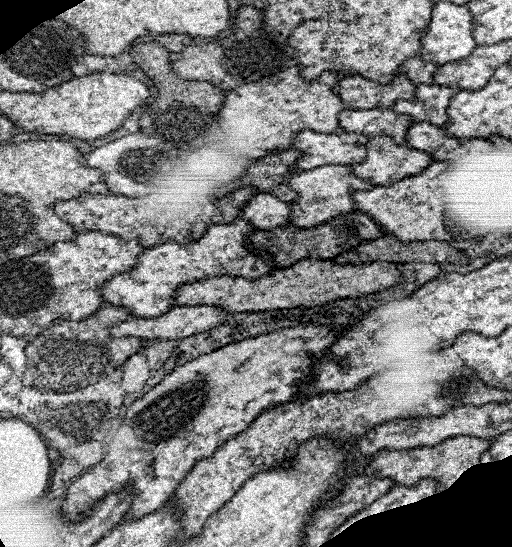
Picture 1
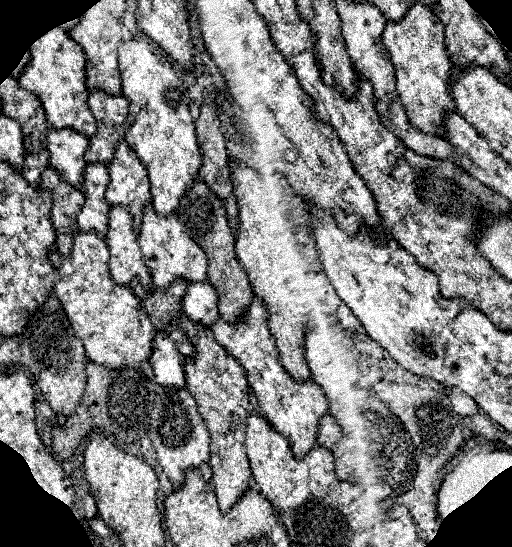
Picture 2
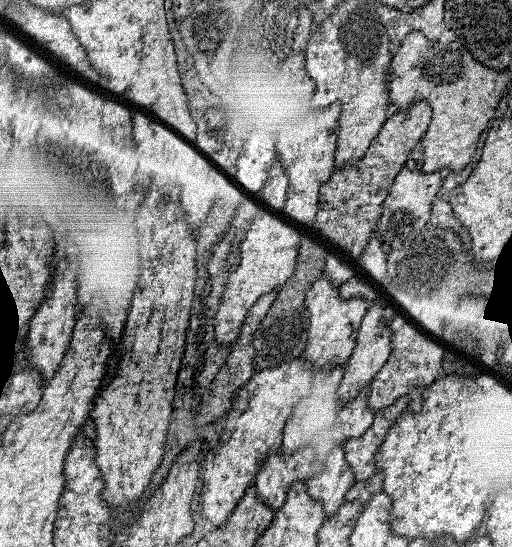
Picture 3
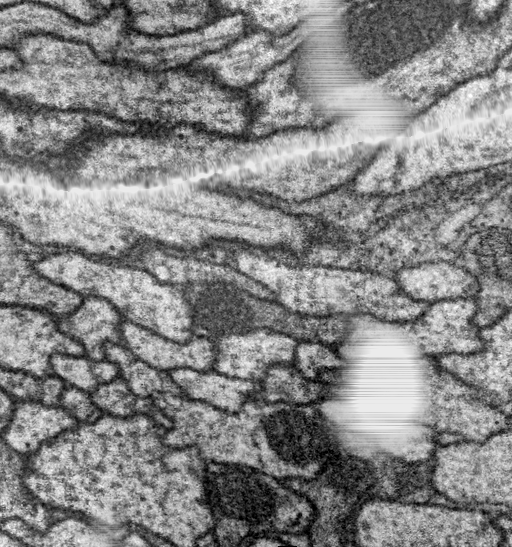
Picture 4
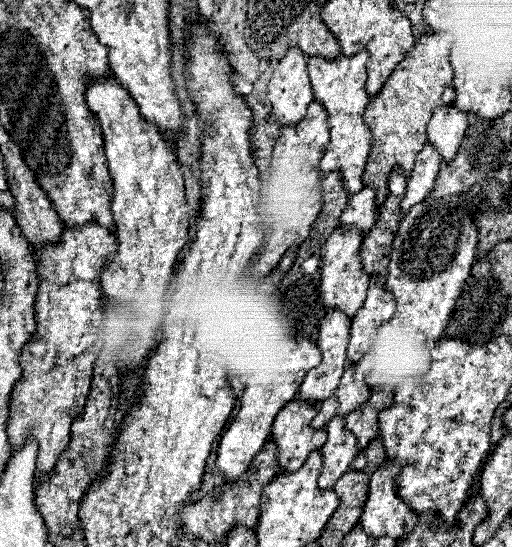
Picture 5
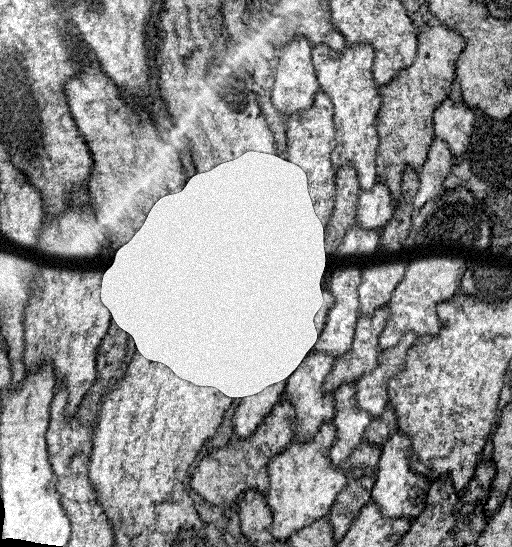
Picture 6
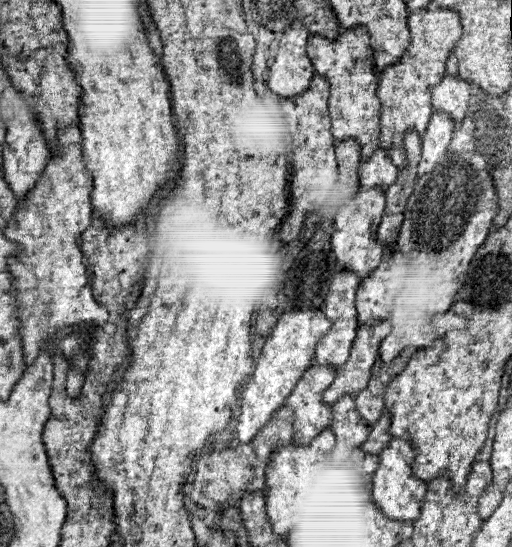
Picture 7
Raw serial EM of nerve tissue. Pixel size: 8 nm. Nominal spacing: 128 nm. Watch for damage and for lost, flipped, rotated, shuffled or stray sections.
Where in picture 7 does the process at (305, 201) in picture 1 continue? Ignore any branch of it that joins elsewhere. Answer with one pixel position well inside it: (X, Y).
(355, 243)

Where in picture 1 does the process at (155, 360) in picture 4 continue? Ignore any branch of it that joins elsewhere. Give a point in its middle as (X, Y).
(386, 162)

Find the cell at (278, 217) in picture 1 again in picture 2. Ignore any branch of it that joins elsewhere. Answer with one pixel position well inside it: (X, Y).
(200, 307)

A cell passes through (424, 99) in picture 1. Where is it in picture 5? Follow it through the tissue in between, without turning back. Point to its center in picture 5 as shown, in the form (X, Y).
(342, 447)

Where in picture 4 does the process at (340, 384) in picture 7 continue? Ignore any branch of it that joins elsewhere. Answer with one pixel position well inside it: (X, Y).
(142, 381)

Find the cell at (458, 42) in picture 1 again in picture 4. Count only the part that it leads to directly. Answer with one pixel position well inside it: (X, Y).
(33, 423)

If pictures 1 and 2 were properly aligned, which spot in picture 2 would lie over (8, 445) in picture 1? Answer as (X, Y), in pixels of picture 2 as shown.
(463, 481)

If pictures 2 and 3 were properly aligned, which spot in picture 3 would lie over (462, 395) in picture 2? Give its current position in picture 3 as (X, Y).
(171, 46)

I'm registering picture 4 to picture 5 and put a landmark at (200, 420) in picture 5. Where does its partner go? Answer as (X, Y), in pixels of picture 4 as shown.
(110, 236)

